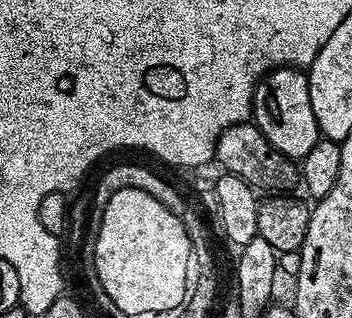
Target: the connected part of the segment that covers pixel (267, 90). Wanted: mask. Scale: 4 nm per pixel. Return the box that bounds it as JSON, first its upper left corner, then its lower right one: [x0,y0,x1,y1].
[253,65,321,160]

